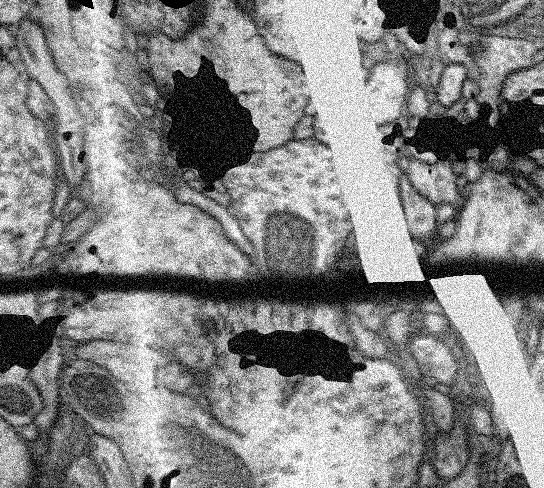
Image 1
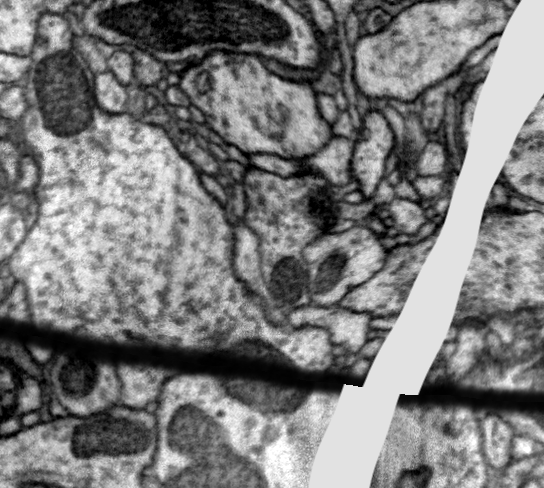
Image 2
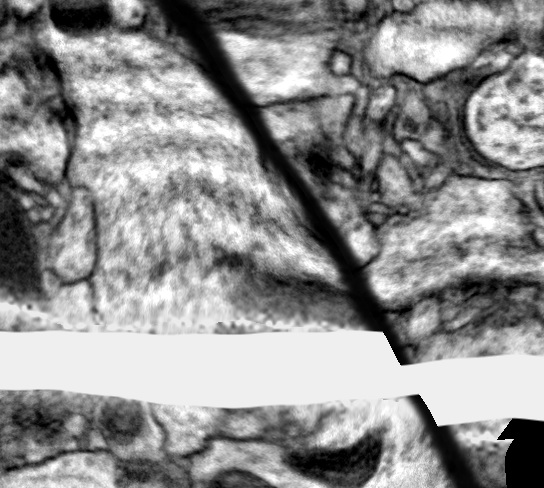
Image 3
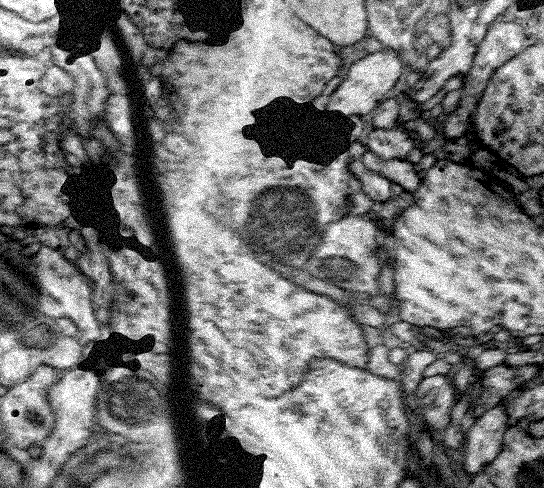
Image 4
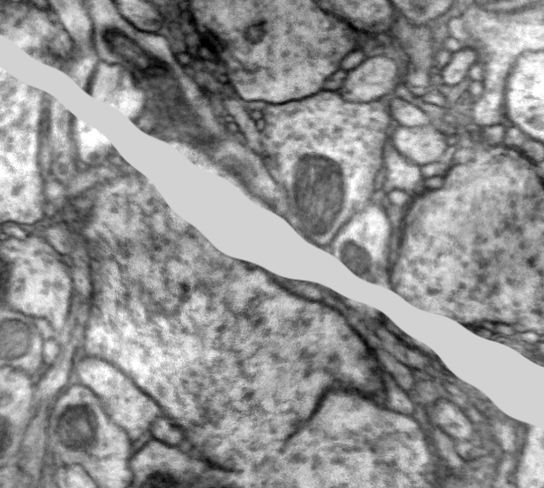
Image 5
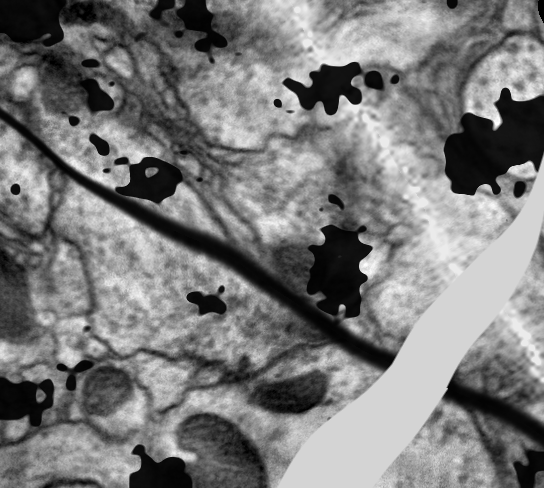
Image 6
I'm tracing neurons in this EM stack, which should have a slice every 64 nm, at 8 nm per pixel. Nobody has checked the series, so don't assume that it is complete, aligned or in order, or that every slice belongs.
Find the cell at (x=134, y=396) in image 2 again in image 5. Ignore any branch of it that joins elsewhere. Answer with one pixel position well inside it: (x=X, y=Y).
(x=132, y=409)

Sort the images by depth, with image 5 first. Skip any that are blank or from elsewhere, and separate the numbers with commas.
5, 1, 4, 6, 3, 2

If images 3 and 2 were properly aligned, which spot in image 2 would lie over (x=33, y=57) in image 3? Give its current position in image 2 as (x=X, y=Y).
(x=20, y=155)

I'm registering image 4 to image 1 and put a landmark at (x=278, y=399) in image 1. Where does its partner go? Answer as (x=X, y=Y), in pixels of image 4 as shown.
(x=268, y=398)

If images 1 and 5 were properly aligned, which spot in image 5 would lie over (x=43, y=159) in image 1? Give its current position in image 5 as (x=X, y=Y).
(x=29, y=114)

